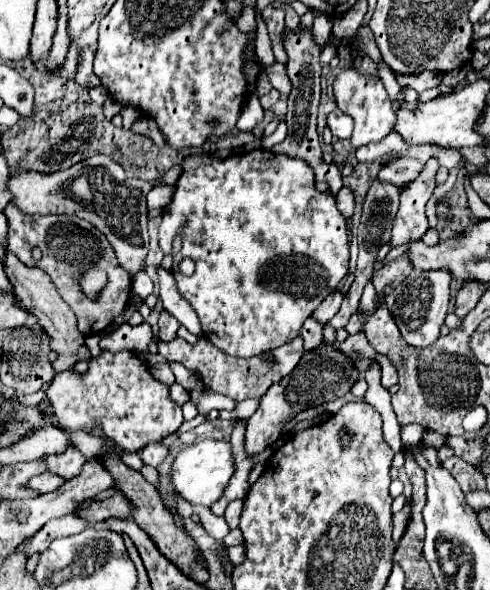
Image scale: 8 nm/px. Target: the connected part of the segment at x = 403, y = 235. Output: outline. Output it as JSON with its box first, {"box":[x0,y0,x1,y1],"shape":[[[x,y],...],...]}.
{"box":[390,159,438,247],"shape":[[[430,159],[420,177],[402,191],[400,211],[396,215],[390,239],[394,247],[412,239],[420,239],[428,231],[428,219],[424,215],[424,207],[436,187],[434,183],[436,171],[438,171],[438,161]]]}

